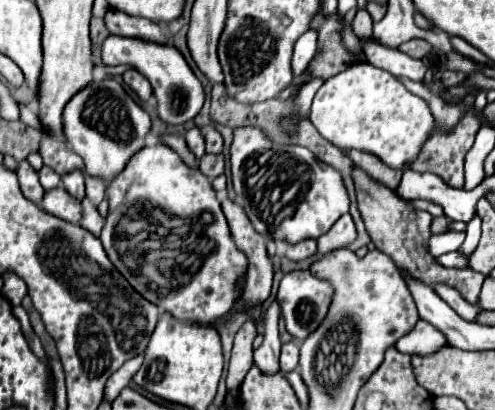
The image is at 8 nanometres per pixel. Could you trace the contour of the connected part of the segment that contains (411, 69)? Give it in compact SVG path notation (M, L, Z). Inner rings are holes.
M364 40L366 60L394 76L406 76L410 80L422 82L428 65L419 59L413 59L397 49L386 48L373 40Z

